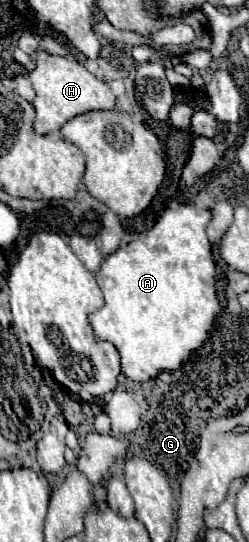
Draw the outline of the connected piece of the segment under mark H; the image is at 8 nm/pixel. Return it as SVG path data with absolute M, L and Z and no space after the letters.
M45 51L37 53L37 67L29 75L33 89L35 89L35 121L33 131L37 135L49 135L57 133L69 119L87 113L87 111L103 111L115 107L115 95L111 93L109 85L99 81L95 75L91 75L83 64L75 58L49 55Z

